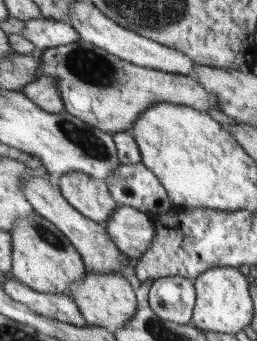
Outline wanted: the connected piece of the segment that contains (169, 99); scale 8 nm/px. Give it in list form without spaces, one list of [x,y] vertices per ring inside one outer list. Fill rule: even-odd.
[[[74,41],[70,45],[50,47],[40,57],[38,75],[56,77],[58,79],[58,95],[62,101],[62,111],[82,119],[86,125],[94,129],[102,129],[110,135],[126,131],[134,127],[138,117],[158,103],[182,105],[190,109],[198,109],[198,113],[206,113],[218,107],[218,97],[208,93],[198,81],[190,75],[174,75],[148,67],[132,65],[102,47],[94,47],[84,41]]]

